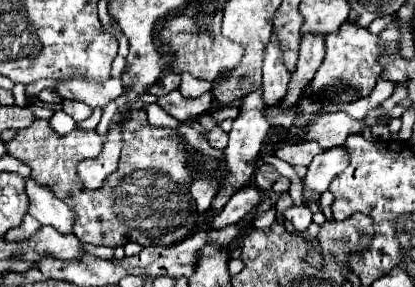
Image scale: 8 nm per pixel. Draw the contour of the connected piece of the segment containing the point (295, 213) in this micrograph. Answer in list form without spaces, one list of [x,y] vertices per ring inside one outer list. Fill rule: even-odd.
[[[295,205],[291,209],[287,209],[283,215],[285,215],[287,221],[293,223],[293,227],[297,231],[305,231],[311,223],[311,217],[313,217],[313,213],[307,207],[295,207]]]

